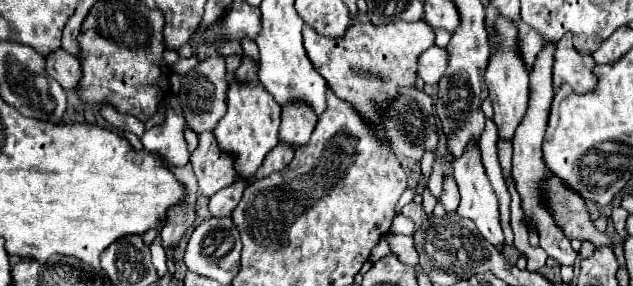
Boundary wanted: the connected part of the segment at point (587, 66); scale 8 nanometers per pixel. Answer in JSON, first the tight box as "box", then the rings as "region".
{"box":[553,35,597,93],"region":[[[565,35],[557,43],[555,51],[555,65],[553,65],[553,87],[559,89],[563,83],[569,83],[575,93],[593,91],[597,85],[597,75],[593,73],[595,61],[591,55],[581,55],[571,39]]]}

